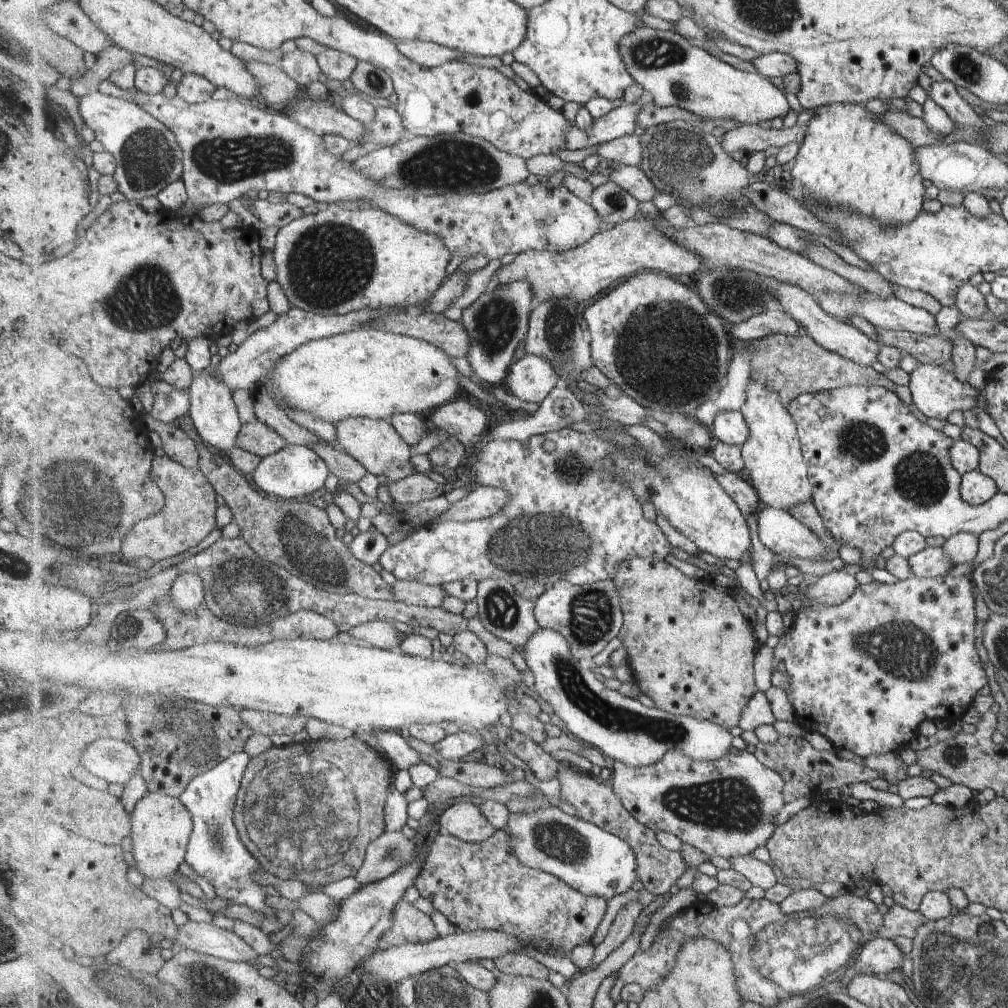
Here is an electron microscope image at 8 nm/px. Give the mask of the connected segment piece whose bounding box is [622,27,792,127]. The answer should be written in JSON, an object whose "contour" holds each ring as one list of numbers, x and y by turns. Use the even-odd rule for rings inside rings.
{"contour":[[646,27,637,28,637,32,633,32,622,40,622,58,631,76,644,88,646,96,652,98,657,106,685,108,693,112,697,118,701,118,703,123,709,123,710,126,715,119,731,119,738,123,737,127,753,126,777,117,783,118,789,114,789,110,792,110,784,90,777,88,768,77,757,72,737,70,731,64,719,60,716,56,711,56,703,48,693,46,687,38,675,32,662,32]]}

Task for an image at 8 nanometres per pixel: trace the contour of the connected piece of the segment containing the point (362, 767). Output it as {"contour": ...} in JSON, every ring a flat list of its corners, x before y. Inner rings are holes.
{"contour":[[354,737,335,741,321,740,310,744,292,743,271,748,271,750,250,759,250,767,247,768,246,776,242,781,242,788,239,790,234,820,242,837,242,842,251,852,251,855,261,862,264,870,279,878,299,880,312,886,327,886,347,877,356,877,366,861,367,848,370,847,373,840,379,840,379,836,382,836,383,832,386,831,385,808,387,796,389,796,391,784,395,780,396,771,397,767,385,754,373,750,371,746,367,746,365,742,361,742]]}

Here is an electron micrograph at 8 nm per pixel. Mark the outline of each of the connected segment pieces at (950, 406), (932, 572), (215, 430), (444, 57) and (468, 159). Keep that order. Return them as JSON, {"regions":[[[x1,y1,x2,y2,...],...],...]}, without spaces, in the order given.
{"regions":[[[917,364,909,374,909,392,911,402,925,418,944,420,953,410,964,412,970,408,984,409,983,394,971,386,961,384,953,378,953,374,946,372,942,367]],[[923,548,918,554,907,559,909,571,914,576,923,578,947,577,949,570,955,566,951,564,941,548]],[[213,356,213,366,209,366,207,370,195,374,194,382,190,386,190,416,203,442,217,451,223,451,227,454,231,451,231,448,235,448,238,445,243,423,233,392,225,382,215,378,215,370,219,368,221,360,223,360,221,356]],[[423,40,401,41,396,45,400,53,417,64,423,64,424,68,454,62,461,55,459,50]],[[464,133,447,134,431,138,419,136,408,141,396,143,392,147,381,147,371,150,369,154,358,158,355,168,363,172,365,176,371,176,371,180,383,184,385,188,412,189,422,191,423,194,457,193,470,194,471,192,484,192,489,189,504,188,525,182,531,174,527,159,521,156,505,152,494,146,491,142,468,136]]]}

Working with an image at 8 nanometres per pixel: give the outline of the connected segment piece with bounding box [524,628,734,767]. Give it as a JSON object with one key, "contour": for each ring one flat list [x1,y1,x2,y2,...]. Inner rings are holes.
{"contour":[[540,628,538,632,527,642,524,647,524,660,528,664,528,673,536,679,534,684,535,692,545,700,552,710,568,729,570,737,583,742,585,745,598,748,601,754,609,761,623,762,631,767,643,767,661,762,671,750,683,752,685,757,691,757,697,762,705,760,719,760,731,752,733,748,733,736,727,728,715,724,714,721,704,720,693,716,677,716,659,709,658,707,648,708,639,700,633,700,629,696,623,696,611,688,607,688,594,670,577,660,571,652,570,642,567,638,551,628]]}

